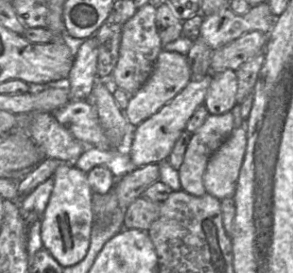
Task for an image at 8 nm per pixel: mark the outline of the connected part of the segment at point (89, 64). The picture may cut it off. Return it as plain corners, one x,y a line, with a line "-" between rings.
92,36
75,43
75,58
68,81
69,101
86,100
97,77
99,44

